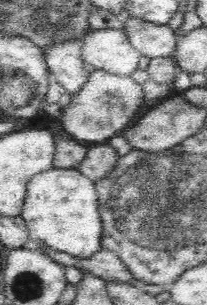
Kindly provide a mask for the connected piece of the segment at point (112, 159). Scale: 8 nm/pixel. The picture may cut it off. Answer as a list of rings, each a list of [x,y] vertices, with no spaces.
[[[108,143],[96,144],[87,150],[86,155],[77,170],[94,182],[107,177],[120,158]]]

